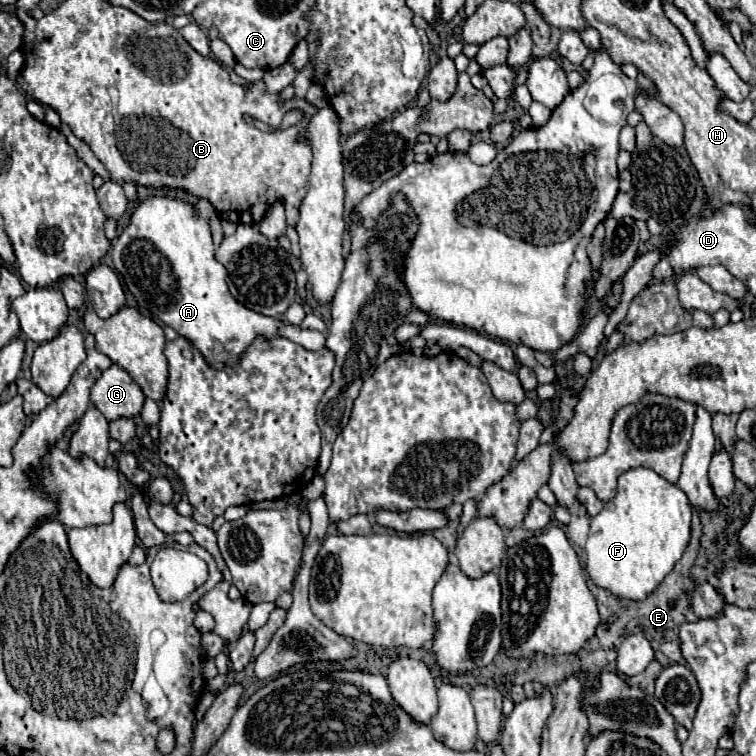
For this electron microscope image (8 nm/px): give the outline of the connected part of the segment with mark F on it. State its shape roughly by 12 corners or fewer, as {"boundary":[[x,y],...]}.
{"boundary":[[651,469],[589,517],[589,577],[649,597],[685,553],[693,509]]}

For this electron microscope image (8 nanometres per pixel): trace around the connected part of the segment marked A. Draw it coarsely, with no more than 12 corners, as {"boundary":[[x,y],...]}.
{"boundary":[[141,201],[111,255],[139,307],[213,369],[259,335],[309,351],[323,333],[229,293],[209,225]]}

